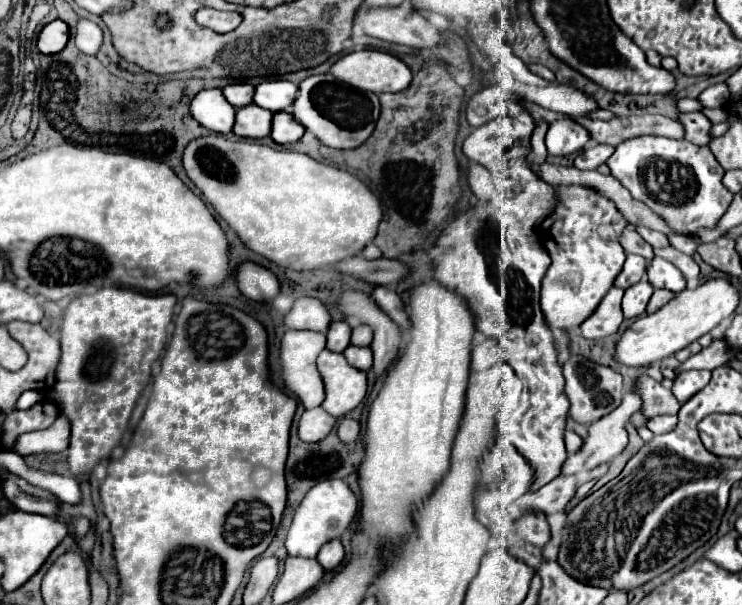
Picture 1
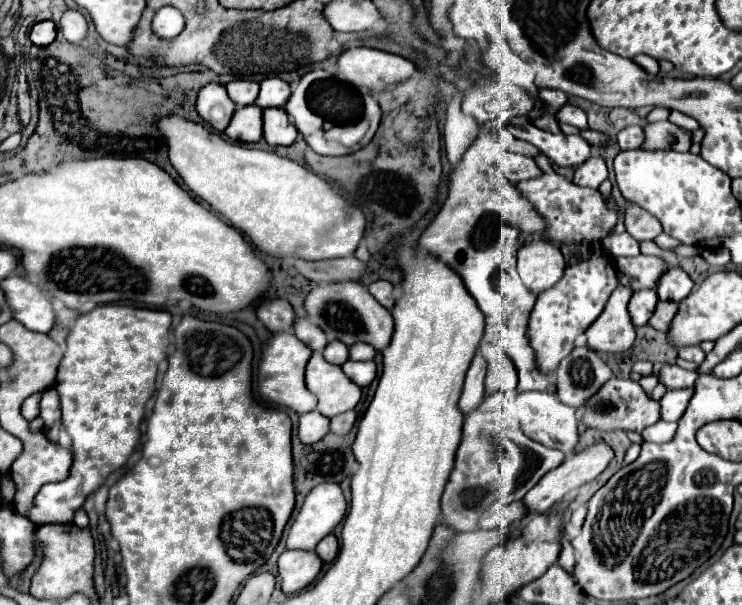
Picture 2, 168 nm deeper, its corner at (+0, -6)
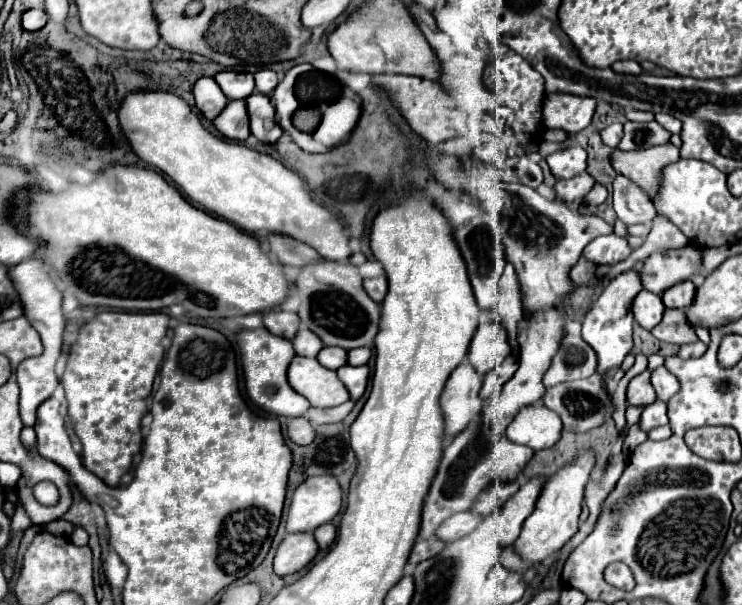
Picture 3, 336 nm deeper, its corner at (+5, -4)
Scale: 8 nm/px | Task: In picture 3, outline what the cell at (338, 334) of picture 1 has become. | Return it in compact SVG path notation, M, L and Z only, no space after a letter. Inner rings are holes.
M324 346L318 352L318 362L330 370L338 370L340 366L346 364L346 350L338 348L338 346Z

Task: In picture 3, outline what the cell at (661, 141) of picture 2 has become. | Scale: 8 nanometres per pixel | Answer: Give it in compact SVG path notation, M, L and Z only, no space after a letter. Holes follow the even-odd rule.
M656 120L652 122L626 122L624 124L624 138L618 144L620 150L630 152L638 148L652 148L670 142L670 132L660 126Z

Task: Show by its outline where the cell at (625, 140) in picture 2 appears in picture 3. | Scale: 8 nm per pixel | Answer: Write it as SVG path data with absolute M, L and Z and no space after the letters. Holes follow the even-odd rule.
M612 124L612 126L604 128L600 134L602 134L602 140L604 140L606 146L616 148L618 142L622 140L622 134L624 134L624 132L622 132L622 124Z

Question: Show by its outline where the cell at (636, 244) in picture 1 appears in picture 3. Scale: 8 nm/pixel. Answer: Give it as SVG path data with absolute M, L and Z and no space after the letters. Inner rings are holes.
M608 234L608 236L598 236L594 242L590 242L590 246L586 246L584 250L584 256L594 264L616 264L628 258L630 252L632 248L626 238Z

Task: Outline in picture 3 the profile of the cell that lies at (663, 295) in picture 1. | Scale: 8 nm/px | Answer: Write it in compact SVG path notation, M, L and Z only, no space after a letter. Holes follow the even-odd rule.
M674 308L664 310L664 316L662 316L660 324L656 328L652 328L652 334L662 342L670 342L670 344L678 344L678 346L698 340L694 334L694 328L686 320L684 310L674 310Z

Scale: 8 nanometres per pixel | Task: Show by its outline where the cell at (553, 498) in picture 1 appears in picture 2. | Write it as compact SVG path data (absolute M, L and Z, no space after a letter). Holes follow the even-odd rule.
M497 500L491 508L487 508L487 512L483 512L483 518L479 518L479 528L481 530L493 530L499 526L507 526L507 524L521 520L525 514L527 514L527 510L521 502L501 504Z

